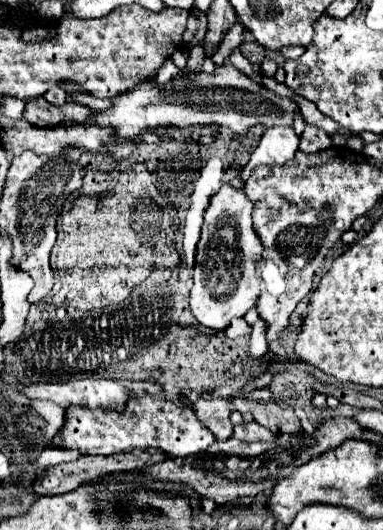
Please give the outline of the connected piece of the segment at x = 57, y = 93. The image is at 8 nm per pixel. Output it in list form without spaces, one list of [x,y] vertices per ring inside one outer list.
[[[53,87],[53,89],[49,89],[43,97],[45,97],[49,103],[53,103],[53,105],[63,105],[63,103],[67,101],[67,93],[65,93],[61,87]]]

